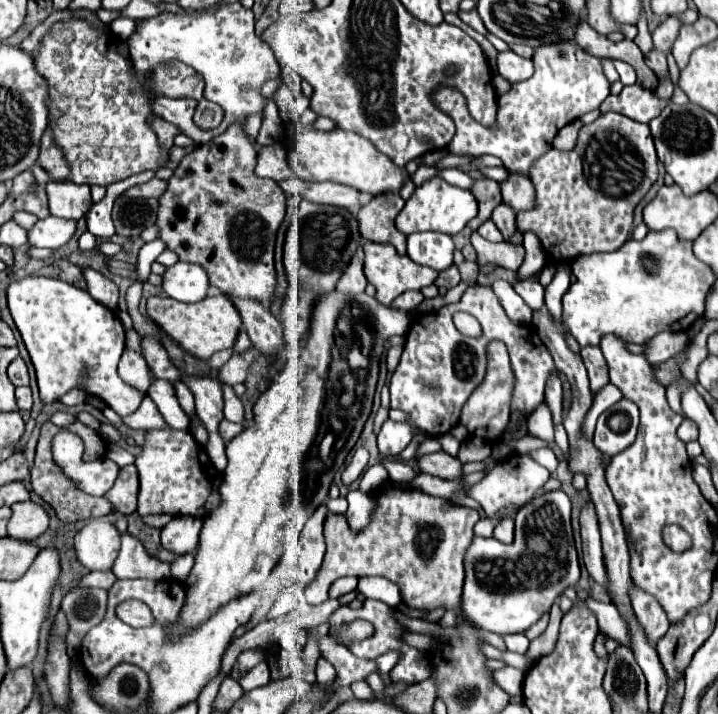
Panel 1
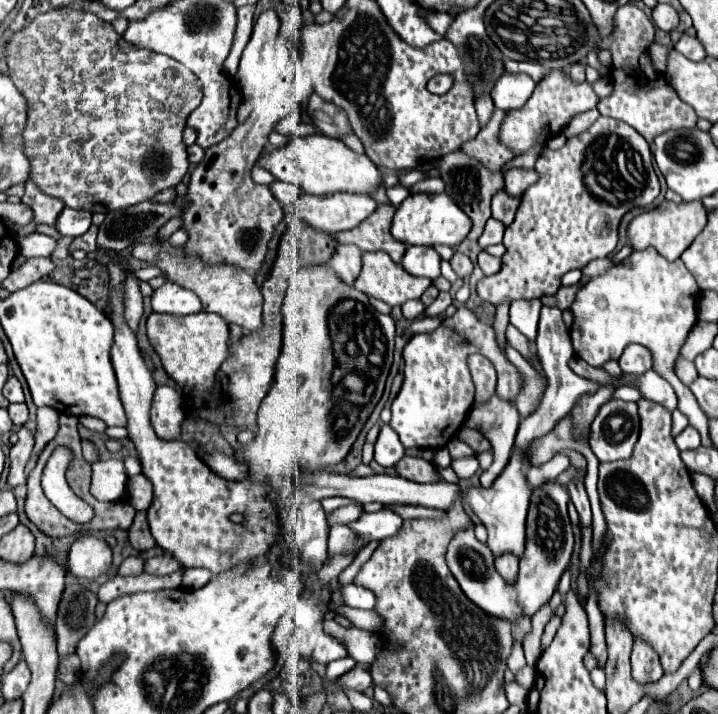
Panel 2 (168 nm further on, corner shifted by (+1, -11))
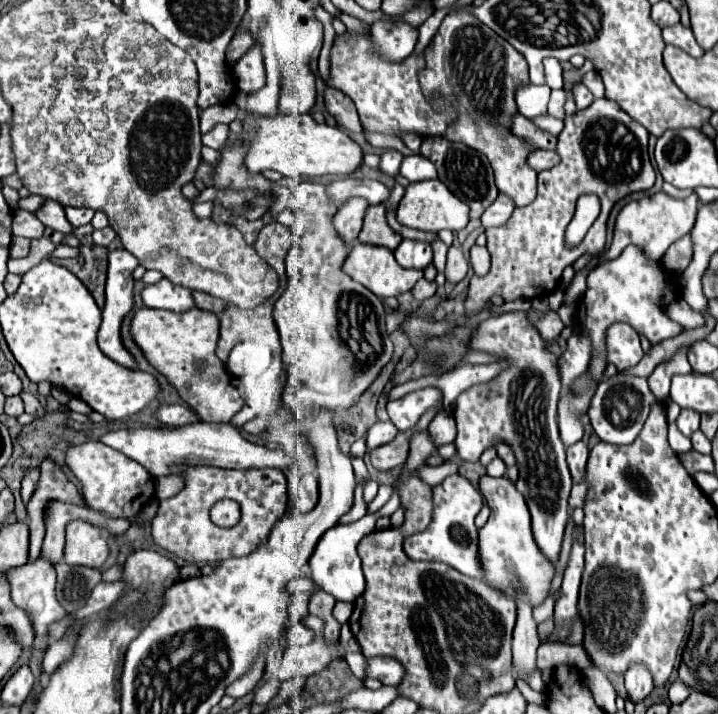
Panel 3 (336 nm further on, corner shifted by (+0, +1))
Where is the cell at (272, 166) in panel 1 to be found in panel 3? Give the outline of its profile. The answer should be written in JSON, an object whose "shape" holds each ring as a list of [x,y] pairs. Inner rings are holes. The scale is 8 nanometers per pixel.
{"shape":[[[299,182],[287,204],[293,214],[309,220],[305,232],[291,246],[287,254],[287,276],[289,284],[285,294],[275,302],[273,318],[283,344],[283,364],[287,368],[287,386],[283,392],[283,406],[295,416],[297,422],[305,418],[309,406],[329,408],[333,412],[351,408],[361,394],[379,376],[381,368],[391,360],[393,344],[385,330],[385,308],[383,302],[373,296],[365,286],[357,284],[349,276],[343,276],[343,262],[347,258],[347,246],[343,238],[333,228],[333,216],[337,212],[335,204],[329,200],[325,186],[317,182]]]}

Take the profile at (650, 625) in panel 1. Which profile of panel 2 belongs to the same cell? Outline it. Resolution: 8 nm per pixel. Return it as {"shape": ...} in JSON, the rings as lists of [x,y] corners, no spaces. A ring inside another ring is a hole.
{"shape":[[[636,638],[634,648],[632,648],[632,676],[640,684],[648,684],[648,682],[660,680],[662,674],[664,670],[662,670],[656,650],[642,638]]]}

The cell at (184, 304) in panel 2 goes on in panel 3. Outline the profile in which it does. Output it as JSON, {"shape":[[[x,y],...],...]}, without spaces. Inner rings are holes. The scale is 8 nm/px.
{"shape":[[[161,280],[155,286],[145,286],[141,298],[145,308],[155,308],[155,310],[187,312],[195,306],[191,290],[183,286],[175,286],[169,280]]]}

